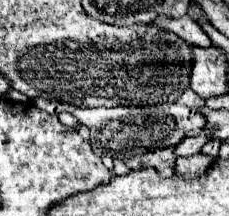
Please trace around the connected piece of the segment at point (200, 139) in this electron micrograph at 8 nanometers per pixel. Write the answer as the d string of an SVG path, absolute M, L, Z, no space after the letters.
M211 128L209 130L201 130L199 136L195 138L185 138L183 142L177 144L177 156L191 156L191 154L199 154L201 148L211 140Z

